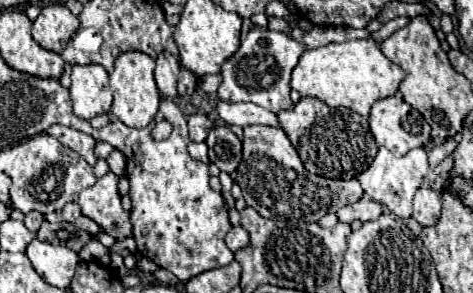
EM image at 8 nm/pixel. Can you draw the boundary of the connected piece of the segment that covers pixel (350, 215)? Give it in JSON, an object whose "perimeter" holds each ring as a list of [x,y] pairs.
{"perimeter":[[[359,200],[355,204],[349,204],[349,206],[343,206],[337,210],[339,222],[353,222],[353,220],[367,222],[367,220],[379,218],[379,214],[381,214],[381,204],[377,204],[373,200]]]}

